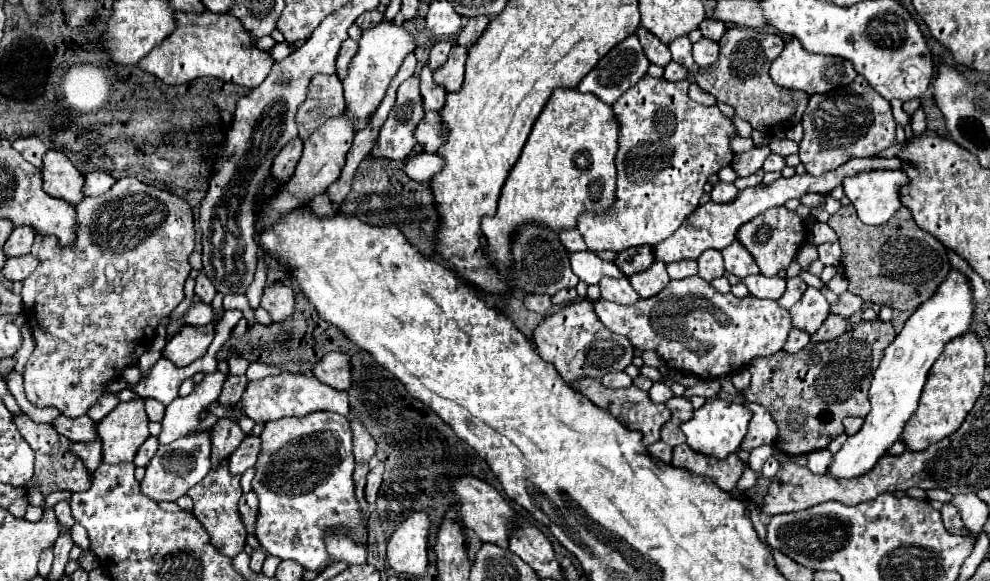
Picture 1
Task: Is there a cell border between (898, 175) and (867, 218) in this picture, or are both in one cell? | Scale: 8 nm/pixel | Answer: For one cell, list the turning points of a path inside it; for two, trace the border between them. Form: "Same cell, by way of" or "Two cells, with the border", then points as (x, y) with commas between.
Same cell, by way of (879, 195)

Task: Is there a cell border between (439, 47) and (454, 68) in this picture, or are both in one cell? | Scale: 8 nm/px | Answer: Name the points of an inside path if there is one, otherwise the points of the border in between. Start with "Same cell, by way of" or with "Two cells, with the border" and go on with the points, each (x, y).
Two cells, with the border (433, 71), (440, 68), (442, 64), (446, 63), (449, 53), (451, 52), (451, 49), (454, 45)

